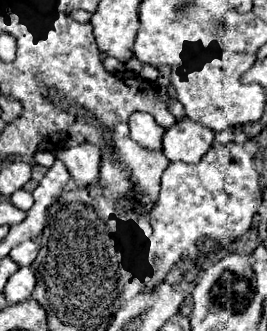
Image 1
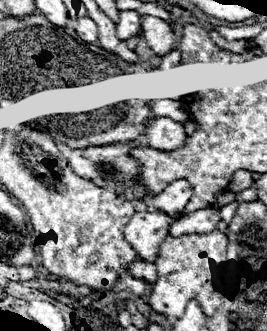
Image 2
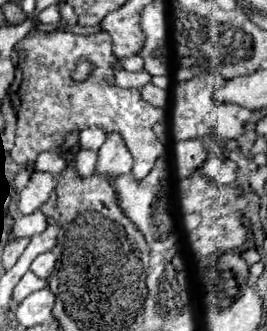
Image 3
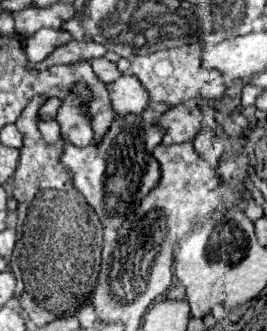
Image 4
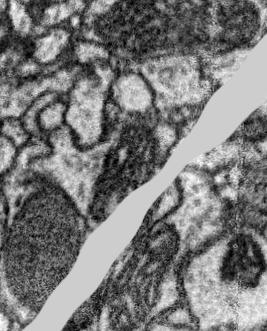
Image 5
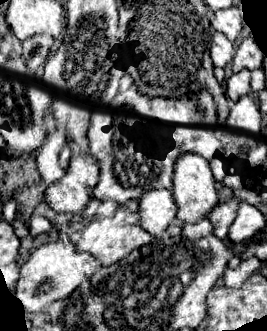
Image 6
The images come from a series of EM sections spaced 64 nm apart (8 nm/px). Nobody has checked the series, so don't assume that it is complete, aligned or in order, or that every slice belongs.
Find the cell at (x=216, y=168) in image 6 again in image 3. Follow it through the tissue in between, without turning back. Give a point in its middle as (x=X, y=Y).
(x=85, y=161)

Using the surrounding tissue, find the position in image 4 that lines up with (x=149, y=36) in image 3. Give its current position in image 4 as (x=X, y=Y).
(x=105, y=9)

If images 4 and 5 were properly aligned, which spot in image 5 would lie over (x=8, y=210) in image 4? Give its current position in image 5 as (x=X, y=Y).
(x=1, y=203)

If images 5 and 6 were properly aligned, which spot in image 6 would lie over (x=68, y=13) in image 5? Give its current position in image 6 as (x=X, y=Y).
(x=237, y=260)

